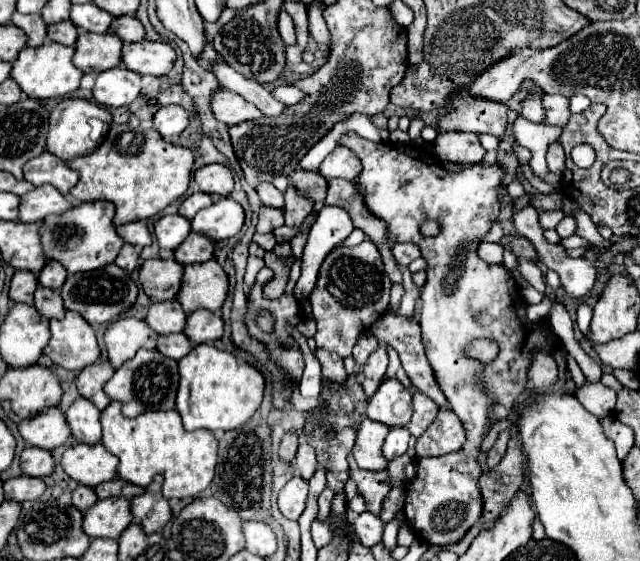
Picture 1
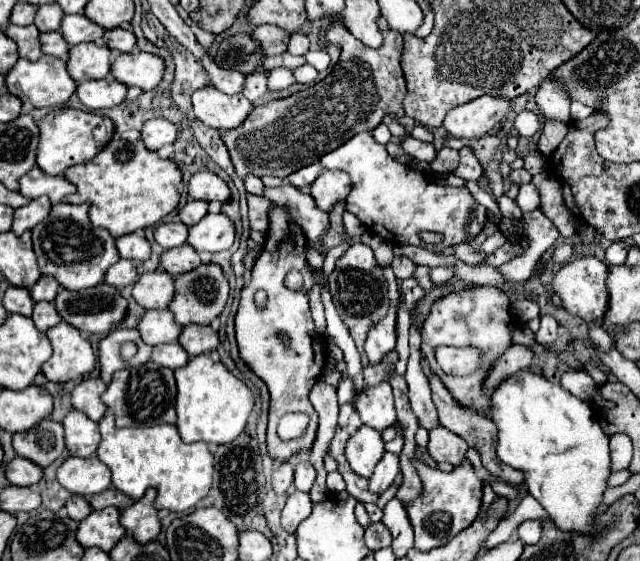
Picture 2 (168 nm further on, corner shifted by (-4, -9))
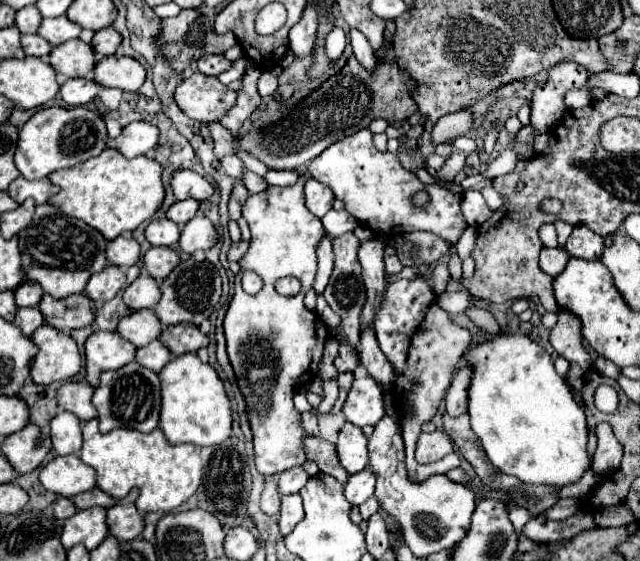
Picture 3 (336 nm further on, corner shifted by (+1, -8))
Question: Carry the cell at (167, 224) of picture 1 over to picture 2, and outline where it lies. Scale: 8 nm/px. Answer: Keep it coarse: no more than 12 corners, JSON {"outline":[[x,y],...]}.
{"outline":[[180,221],[160,223],[154,239],[164,247],[180,247],[188,227]]}

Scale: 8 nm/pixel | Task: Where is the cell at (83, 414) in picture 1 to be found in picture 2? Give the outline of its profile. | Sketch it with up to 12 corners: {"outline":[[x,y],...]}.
{"outline":[[70,411],[64,437],[70,455],[98,449],[98,423]]}

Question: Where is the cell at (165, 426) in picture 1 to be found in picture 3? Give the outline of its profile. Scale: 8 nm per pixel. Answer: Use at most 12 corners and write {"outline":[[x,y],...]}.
{"outline":[[83,424],[79,458],[139,512],[171,512],[195,494],[203,468],[193,444],[159,428],[101,434]]}

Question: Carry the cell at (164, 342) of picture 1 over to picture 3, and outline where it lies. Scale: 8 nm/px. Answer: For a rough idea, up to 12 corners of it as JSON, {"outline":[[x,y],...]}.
{"outline":[[159,340],[137,350],[135,360],[159,372],[171,352]]}

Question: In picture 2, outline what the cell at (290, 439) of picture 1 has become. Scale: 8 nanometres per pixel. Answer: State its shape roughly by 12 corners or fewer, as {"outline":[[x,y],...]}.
{"outline":[[280,463],[272,475],[278,495],[286,493],[294,481],[294,467]]}

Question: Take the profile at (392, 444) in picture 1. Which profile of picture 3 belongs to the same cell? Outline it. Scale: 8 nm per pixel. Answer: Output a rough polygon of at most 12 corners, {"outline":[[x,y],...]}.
{"outline":[[361,470],[345,482],[345,498],[361,506],[375,490],[375,476]]}

